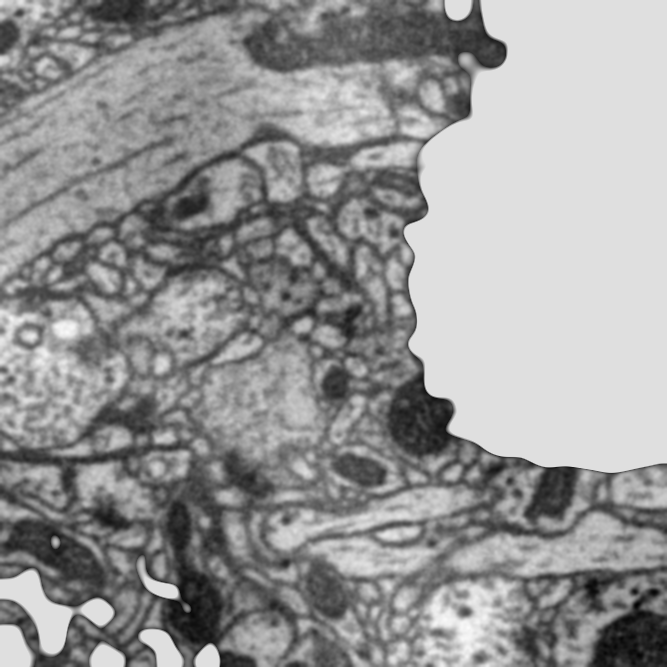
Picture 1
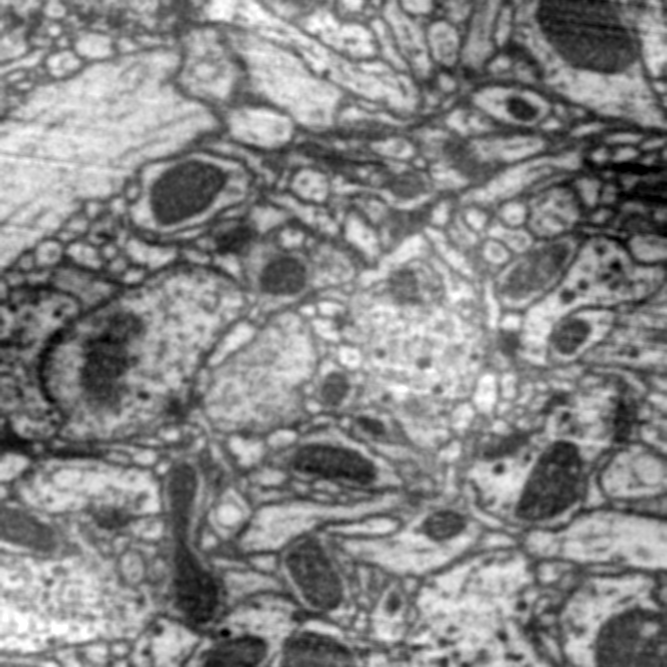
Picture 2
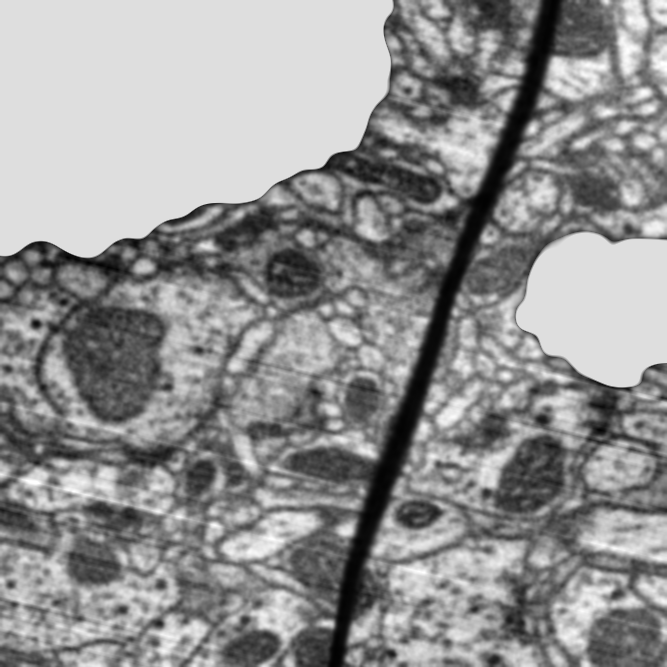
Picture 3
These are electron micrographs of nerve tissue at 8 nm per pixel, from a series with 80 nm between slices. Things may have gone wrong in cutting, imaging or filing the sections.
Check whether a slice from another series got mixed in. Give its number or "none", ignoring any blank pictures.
none

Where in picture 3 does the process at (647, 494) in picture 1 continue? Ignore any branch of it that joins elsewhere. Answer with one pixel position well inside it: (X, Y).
(623, 464)

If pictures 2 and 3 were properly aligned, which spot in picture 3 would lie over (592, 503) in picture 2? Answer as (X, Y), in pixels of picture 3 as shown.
(579, 499)

